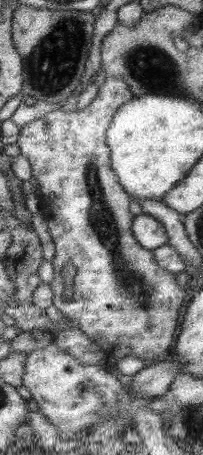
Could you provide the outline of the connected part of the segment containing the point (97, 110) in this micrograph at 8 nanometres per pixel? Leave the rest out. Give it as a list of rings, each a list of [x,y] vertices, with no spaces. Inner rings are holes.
[[[104,77],[98,94],[83,110],[50,110],[34,122],[20,128],[17,145],[22,156],[31,164],[33,177],[38,180],[41,192],[40,203],[43,217],[55,244],[53,260],[54,278],[51,287],[55,307],[63,317],[72,320],[79,330],[106,355],[116,360],[134,356],[154,364],[170,348],[176,332],[178,312],[184,304],[184,291],[180,288],[178,276],[168,272],[155,259],[151,249],[145,249],[132,232],[134,216],[128,210],[130,195],[124,192],[116,174],[110,168],[110,146],[107,144],[108,128],[111,128],[116,112],[124,103],[132,100],[134,93],[122,77]],[[66,262],[76,267],[72,296],[64,297],[62,268]]]

